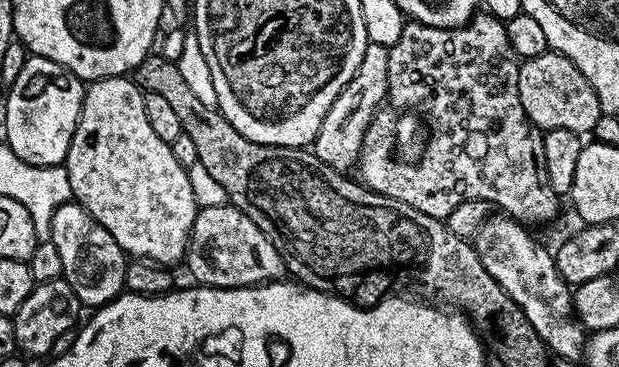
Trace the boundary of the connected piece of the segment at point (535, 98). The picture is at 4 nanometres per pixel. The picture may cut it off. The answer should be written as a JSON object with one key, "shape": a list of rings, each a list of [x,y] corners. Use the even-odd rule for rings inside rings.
{"shape":[[[548,51],[528,57],[519,67],[519,90],[521,91],[521,107],[525,107],[525,115],[540,129],[564,129],[580,135],[590,134],[597,127],[597,119],[601,115],[597,91],[581,75],[581,71],[565,55]]]}

